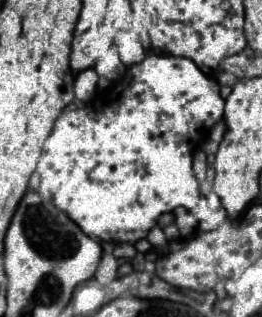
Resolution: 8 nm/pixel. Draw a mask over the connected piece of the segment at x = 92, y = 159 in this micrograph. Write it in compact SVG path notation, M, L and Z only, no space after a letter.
M115 35L108 56L100 58L94 66L100 77L110 80L122 77L112 87L115 95L111 89L107 101L95 101L87 107L63 111L59 115L51 127L51 135L43 143L43 153L27 181L27 191L37 191L45 201L65 211L87 235L99 241L133 245L147 237L149 229L157 225L157 219L163 213L171 213L177 207L191 209L197 205L201 187L191 167L195 153L193 141L201 141L203 131L215 127L223 117L225 101L219 93L217 77L203 73L187 57L147 53L141 63L126 67L118 54Z

